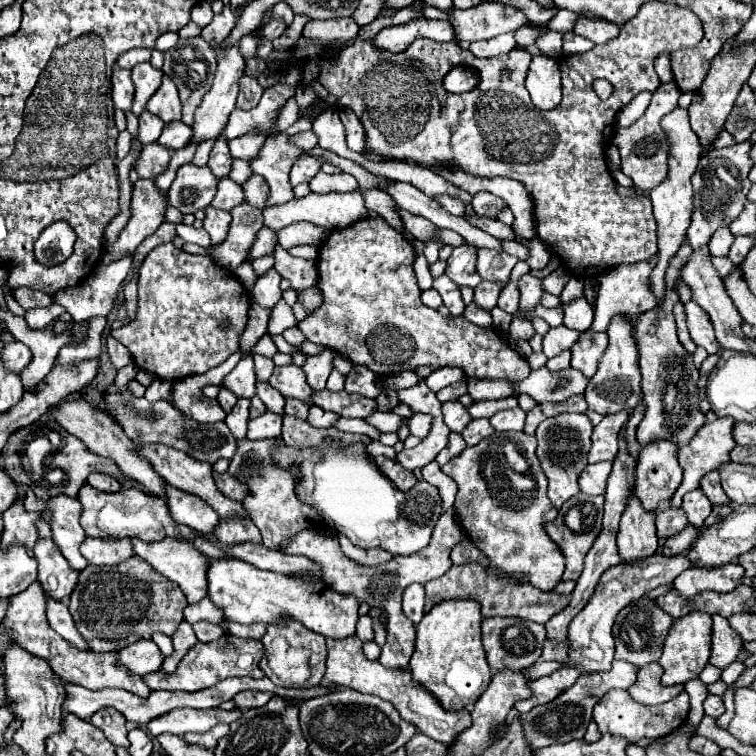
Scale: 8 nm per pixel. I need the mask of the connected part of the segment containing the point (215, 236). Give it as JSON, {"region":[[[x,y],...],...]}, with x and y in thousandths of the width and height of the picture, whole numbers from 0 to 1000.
{"region":[[[284,274],[271,276],[271,306],[279,313],[279,327],[287,327],[298,319],[300,306],[303,306],[303,295],[306,295],[306,282],[290,279]]]}

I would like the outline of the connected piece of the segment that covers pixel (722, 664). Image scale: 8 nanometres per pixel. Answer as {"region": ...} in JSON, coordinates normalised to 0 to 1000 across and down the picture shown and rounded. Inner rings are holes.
{"region":[[[943,813],[943,851],[938,877],[951,885],[959,885],[978,869],[980,858],[983,858],[980,840],[964,827],[959,816]]]}

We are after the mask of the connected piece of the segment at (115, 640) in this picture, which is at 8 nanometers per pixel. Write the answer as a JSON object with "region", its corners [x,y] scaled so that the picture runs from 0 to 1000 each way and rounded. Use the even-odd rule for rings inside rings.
{"region":[[[173,737],[173,742],[152,750],[118,747],[104,758],[104,774],[91,792],[99,827],[123,861],[160,861],[171,851],[200,845],[210,835],[226,843],[242,821],[245,803],[247,792],[237,774],[208,758],[187,737]]]}

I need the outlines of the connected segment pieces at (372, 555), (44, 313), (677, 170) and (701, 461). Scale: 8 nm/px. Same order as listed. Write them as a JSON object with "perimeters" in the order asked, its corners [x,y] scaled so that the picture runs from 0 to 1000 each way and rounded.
{"perimeters":[[[[448,710],[448,716],[451,716],[454,731],[462,739],[472,742],[475,747],[504,747],[504,745],[512,745],[520,737],[509,726],[475,726],[475,724],[464,721],[464,716],[459,716],[459,710]]],[[[73,401],[67,406],[54,406],[44,409],[44,411],[36,411],[33,414],[33,425],[44,435],[57,435],[69,427],[70,422],[75,422],[81,414],[86,414],[86,406],[81,406],[81,403]]],[[[896,142],[893,147],[888,147],[885,152],[880,152],[874,157],[874,168],[882,176],[885,187],[888,187],[888,197],[885,197],[885,218],[888,218],[888,229],[882,234],[882,239],[877,239],[877,245],[866,247],[861,253],[861,266],[864,266],[864,284],[869,292],[869,351],[861,358],[861,385],[866,388],[869,398],[874,398],[880,382],[877,382],[877,372],[880,372],[880,358],[882,351],[888,345],[888,340],[893,340],[893,335],[898,332],[898,327],[906,319],[906,308],[909,308],[909,298],[914,295],[914,282],[917,282],[917,247],[914,247],[914,234],[922,224],[922,216],[927,210],[927,189],[925,181],[917,176],[914,165],[911,165],[911,155],[909,155],[909,144]]],[[[954,552],[943,560],[935,560],[930,567],[925,567],[914,589],[898,594],[898,615],[903,615],[903,639],[888,660],[888,671],[898,671],[901,657],[909,649],[925,647],[925,636],[930,634],[930,628],[951,620],[951,615],[956,612],[964,612],[964,597],[975,589],[967,575],[970,560],[972,557],[967,552]]]]}

